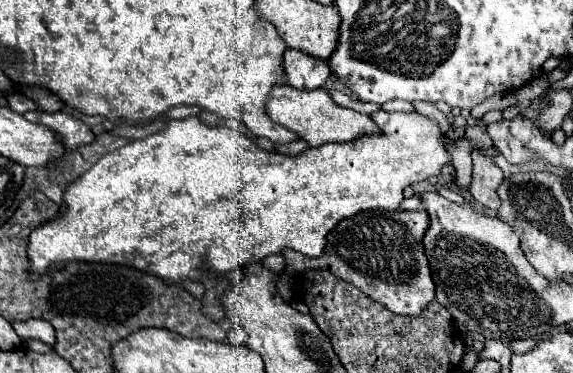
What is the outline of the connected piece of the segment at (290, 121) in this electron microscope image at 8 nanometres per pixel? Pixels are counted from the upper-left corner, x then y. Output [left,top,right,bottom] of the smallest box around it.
[267,86,379,148]

